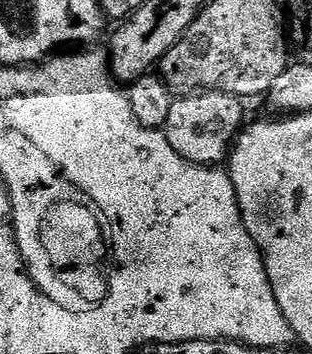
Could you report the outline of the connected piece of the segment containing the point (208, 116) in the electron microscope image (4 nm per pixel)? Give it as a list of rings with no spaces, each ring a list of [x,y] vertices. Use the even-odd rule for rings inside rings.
[[[219,90],[190,92],[173,99],[164,127],[168,144],[189,162],[201,166],[218,166],[227,161],[235,138],[242,133],[247,121],[243,99]]]

